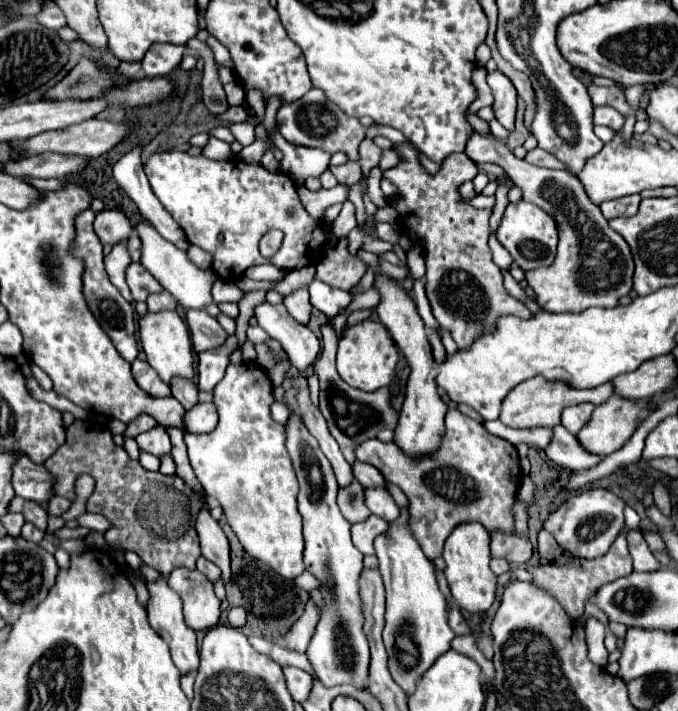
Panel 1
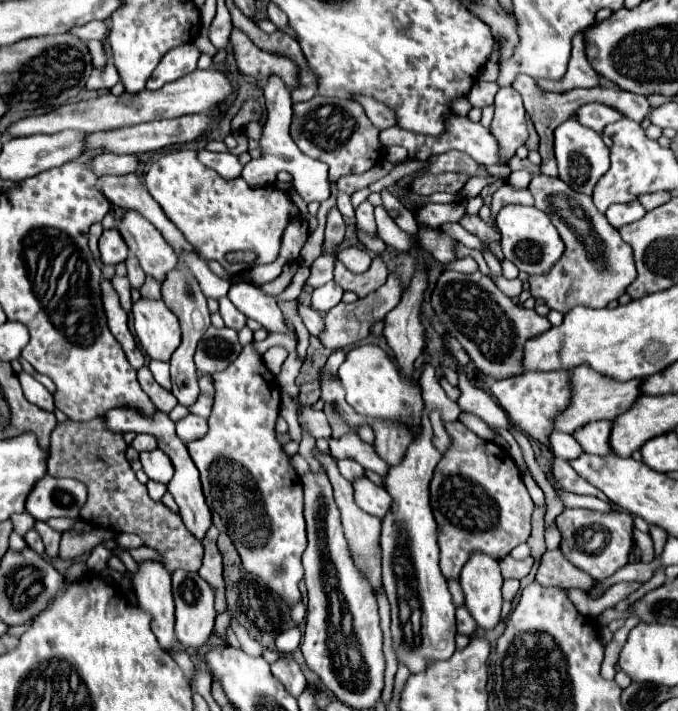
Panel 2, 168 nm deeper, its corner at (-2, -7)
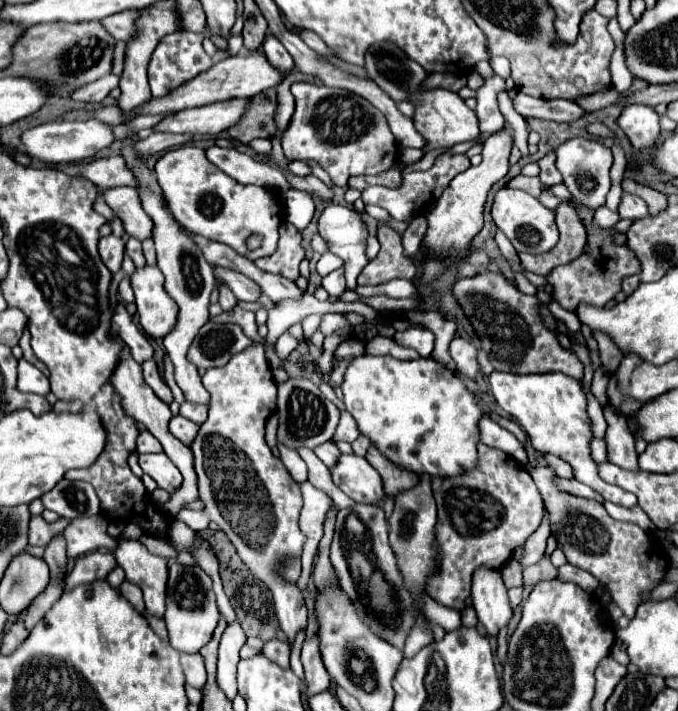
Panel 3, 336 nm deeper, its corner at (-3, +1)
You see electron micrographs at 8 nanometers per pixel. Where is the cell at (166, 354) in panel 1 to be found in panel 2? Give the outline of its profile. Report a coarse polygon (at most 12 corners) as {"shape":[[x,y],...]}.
{"shape":[[163,301],[133,305],[143,351],[169,361],[181,345],[177,317]]}

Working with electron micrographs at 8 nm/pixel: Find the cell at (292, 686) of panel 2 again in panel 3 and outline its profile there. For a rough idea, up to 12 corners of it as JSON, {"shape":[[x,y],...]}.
{"shape":[[266,641],[262,653],[280,667],[290,667],[290,645]]}

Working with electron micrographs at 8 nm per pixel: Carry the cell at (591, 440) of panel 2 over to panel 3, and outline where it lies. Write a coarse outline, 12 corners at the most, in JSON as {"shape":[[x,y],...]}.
{"shape":[[604,407],[610,463],[640,471],[626,417]]}

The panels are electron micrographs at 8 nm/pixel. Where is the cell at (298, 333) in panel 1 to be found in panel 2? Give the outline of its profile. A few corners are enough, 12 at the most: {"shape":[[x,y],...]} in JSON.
{"shape":[[233,283],[227,297],[269,333],[297,335],[287,327],[277,297]]}

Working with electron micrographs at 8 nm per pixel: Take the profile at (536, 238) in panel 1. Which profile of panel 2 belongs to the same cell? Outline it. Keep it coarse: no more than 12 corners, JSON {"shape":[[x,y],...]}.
{"shape":[[537,207],[497,215],[505,259],[545,275],[563,241]]}

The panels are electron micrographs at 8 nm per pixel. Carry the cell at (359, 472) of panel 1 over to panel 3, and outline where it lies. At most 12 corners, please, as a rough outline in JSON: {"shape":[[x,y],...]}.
{"shape":[[332,441],[314,449],[326,467],[336,463],[340,455]]}

